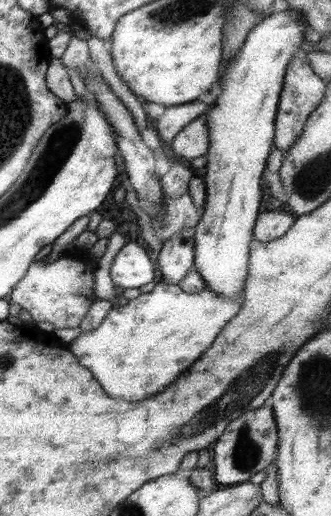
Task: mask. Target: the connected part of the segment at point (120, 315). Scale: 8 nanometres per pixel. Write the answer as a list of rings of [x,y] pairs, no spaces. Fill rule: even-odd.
[[[160,281],[152,292],[142,293],[124,306],[113,306],[94,330],[83,330],[67,348],[86,367],[109,397],[141,401],[162,392],[178,375],[190,368],[211,347],[231,318],[241,310],[242,293],[223,299],[206,287],[201,293],[185,293],[178,285]]]

